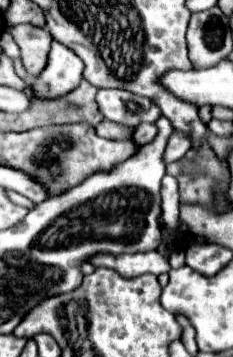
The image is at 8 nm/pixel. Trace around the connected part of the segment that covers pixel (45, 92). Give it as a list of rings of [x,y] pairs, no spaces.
[[[52,42],[52,50],[48,56],[48,66],[44,68],[44,74],[32,82],[32,92],[36,98],[44,100],[56,100],[60,96],[66,96],[72,92],[80,80],[82,80],[84,62],[60,42]]]

